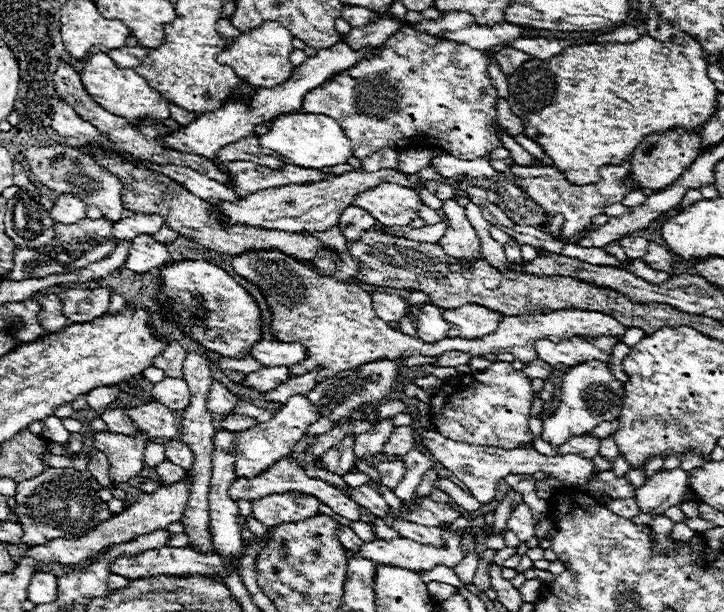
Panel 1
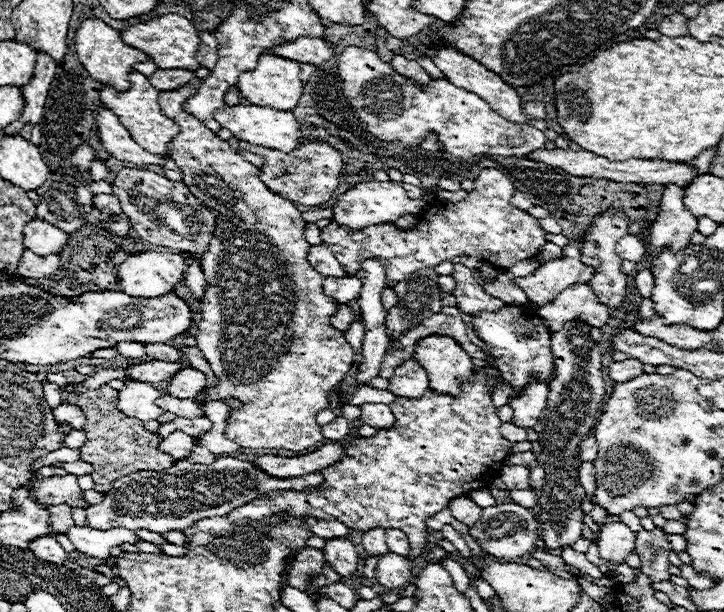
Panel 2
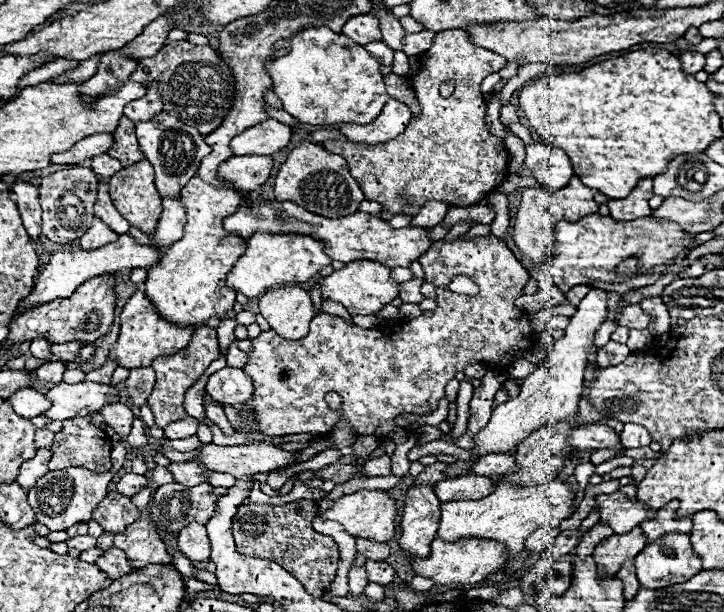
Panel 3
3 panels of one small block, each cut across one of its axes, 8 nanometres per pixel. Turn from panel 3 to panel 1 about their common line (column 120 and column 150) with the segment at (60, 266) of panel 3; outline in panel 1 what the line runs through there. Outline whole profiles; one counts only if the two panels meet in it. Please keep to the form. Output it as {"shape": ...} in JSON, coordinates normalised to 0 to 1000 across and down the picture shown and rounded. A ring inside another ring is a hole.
{"shape":[[[193,382],[188,392],[182,392],[182,402],[177,408],[174,438],[191,448],[199,448],[215,435],[232,435],[240,425],[235,422],[229,402],[224,395],[215,395],[204,382]]]}

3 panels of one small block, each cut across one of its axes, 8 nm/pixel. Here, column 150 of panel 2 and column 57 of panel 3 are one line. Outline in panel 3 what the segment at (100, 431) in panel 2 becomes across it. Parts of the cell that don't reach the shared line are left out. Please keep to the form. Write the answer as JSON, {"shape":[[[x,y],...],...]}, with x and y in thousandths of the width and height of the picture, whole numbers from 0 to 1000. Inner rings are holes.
{"shape":[[[122,680],[88,686],[88,699],[77,706],[72,725],[69,768],[91,768],[97,761],[116,761],[127,771],[149,771],[152,755],[152,716],[135,696],[122,690]]]}

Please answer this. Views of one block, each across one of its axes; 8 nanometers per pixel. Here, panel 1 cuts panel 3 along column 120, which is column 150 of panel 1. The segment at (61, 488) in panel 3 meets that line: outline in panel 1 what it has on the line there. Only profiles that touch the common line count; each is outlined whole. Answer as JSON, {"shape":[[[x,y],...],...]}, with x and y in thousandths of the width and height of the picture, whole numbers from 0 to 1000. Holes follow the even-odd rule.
{"shape":[[[206,722],[199,739],[199,763],[210,766],[229,752],[227,739],[228,734],[224,725]]]}

